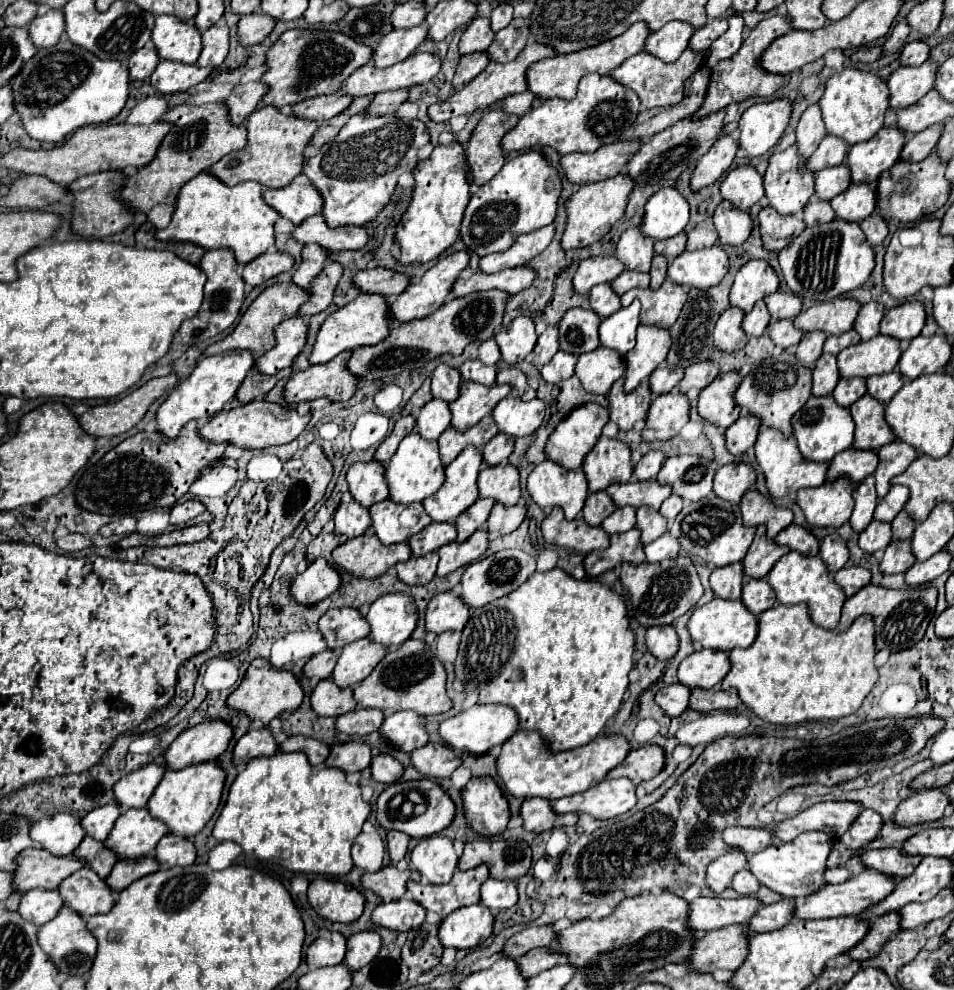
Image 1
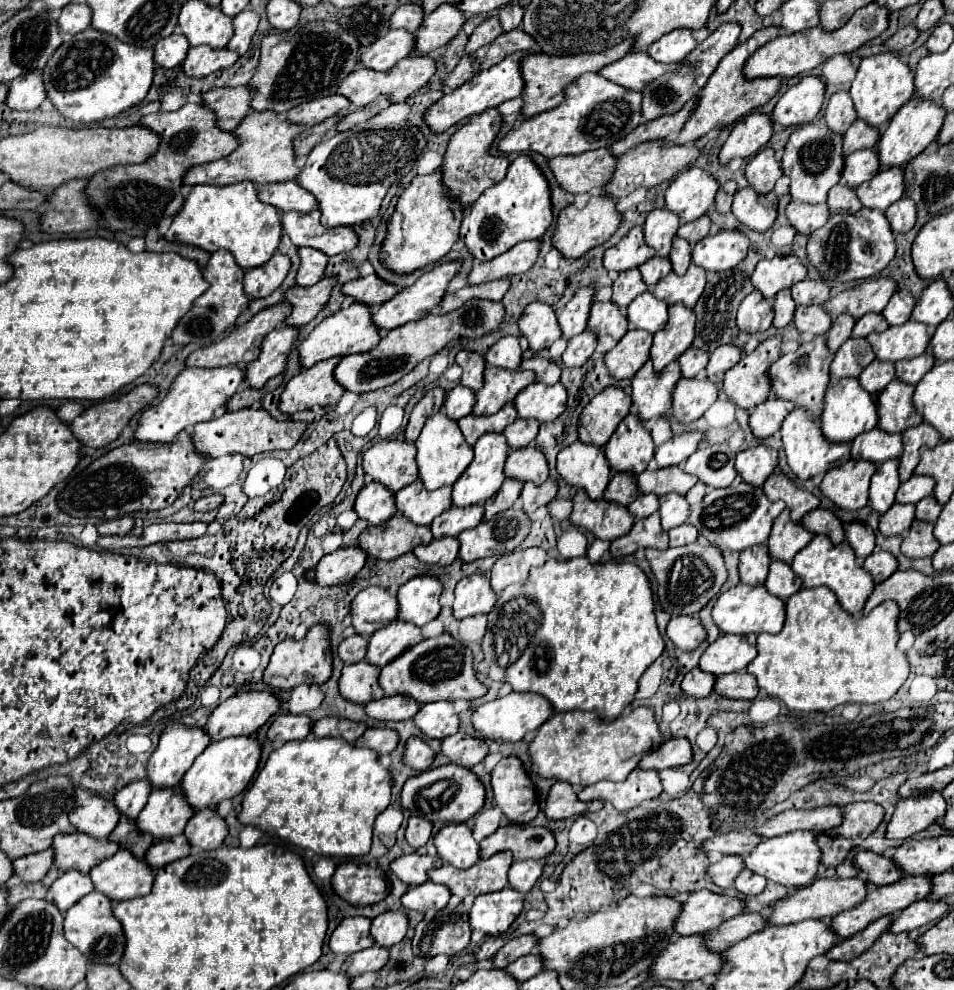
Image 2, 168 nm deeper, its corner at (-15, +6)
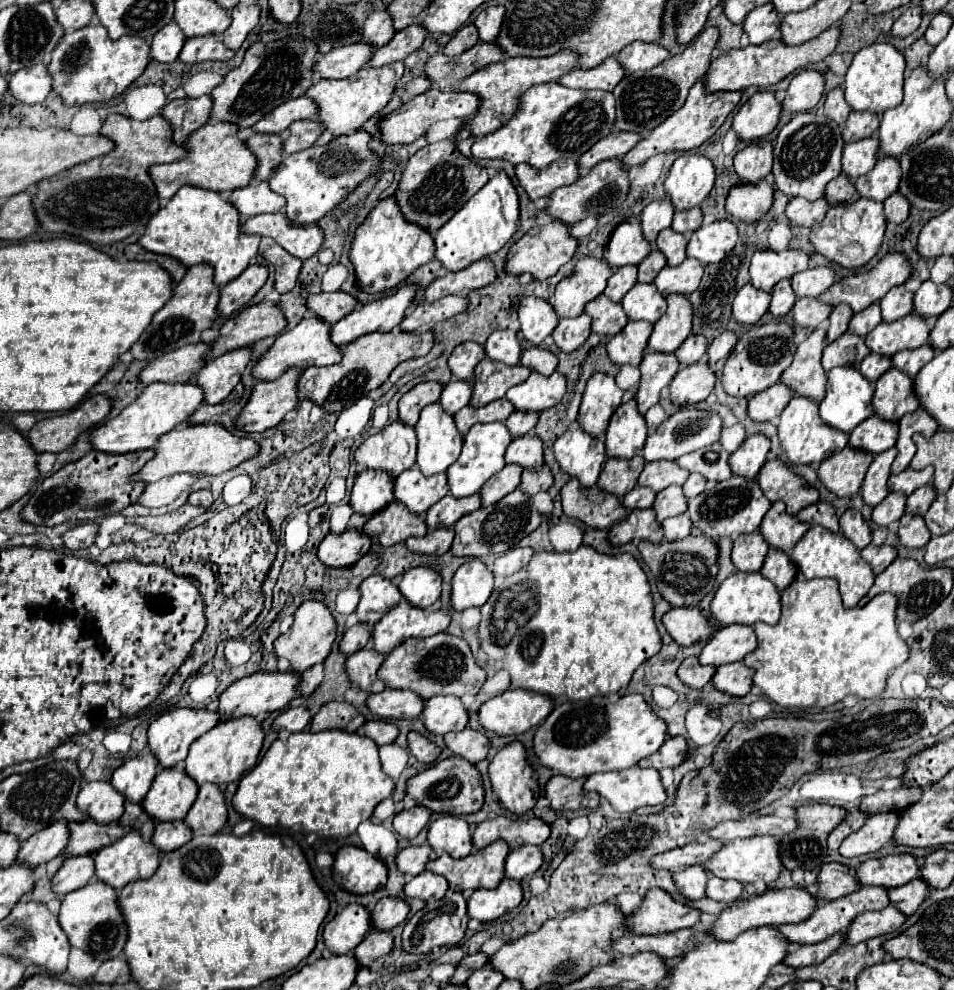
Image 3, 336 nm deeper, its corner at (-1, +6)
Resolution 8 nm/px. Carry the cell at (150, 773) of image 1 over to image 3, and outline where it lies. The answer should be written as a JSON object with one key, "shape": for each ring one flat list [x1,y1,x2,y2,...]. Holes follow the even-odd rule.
{"shape":[[177,707,161,717,157,717,151,725,149,725,149,749,155,753,155,757,159,759,159,767,167,769,167,767,177,767,185,761,189,745,201,737,205,731,213,729,217,723,221,721,221,715,217,711,207,711,207,709,185,709,185,707]]}

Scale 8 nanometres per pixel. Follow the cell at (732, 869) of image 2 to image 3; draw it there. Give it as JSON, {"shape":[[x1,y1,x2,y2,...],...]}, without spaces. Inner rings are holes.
{"shape":[[699,865,695,867,685,867,677,873,673,873,673,881,675,887,685,895,685,899,689,901,697,901,701,897,705,897,705,885,707,885,709,875,705,875,705,869,701,869]]}

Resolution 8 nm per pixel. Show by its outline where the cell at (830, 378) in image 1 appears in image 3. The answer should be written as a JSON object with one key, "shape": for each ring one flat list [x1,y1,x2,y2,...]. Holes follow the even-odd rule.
{"shape":[[845,333,837,341,829,343,823,351,823,369,831,371,833,367,859,367,861,361,869,355,865,337]]}

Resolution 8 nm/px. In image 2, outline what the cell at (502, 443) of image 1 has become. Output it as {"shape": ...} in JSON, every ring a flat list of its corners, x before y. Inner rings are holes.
{"shape":[[517,419,503,431,503,435,511,449,521,449,521,447,527,447,537,437,537,429,539,429,539,423]]}

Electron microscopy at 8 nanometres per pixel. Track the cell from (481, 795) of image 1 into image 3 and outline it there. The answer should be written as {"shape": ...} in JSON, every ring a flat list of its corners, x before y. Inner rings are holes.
{"shape":[[513,741,497,751,489,765,493,791,503,807,515,815,523,815,533,809,539,799,539,785,533,779,533,773,535,769,519,741]]}

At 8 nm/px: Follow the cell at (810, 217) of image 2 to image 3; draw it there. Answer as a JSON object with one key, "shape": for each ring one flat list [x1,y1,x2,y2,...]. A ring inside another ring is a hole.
{"shape":[[795,197,787,205,787,217,791,223,795,223,799,227,813,227,813,225,823,221,829,207,831,205,825,199,807,201,803,197]]}

